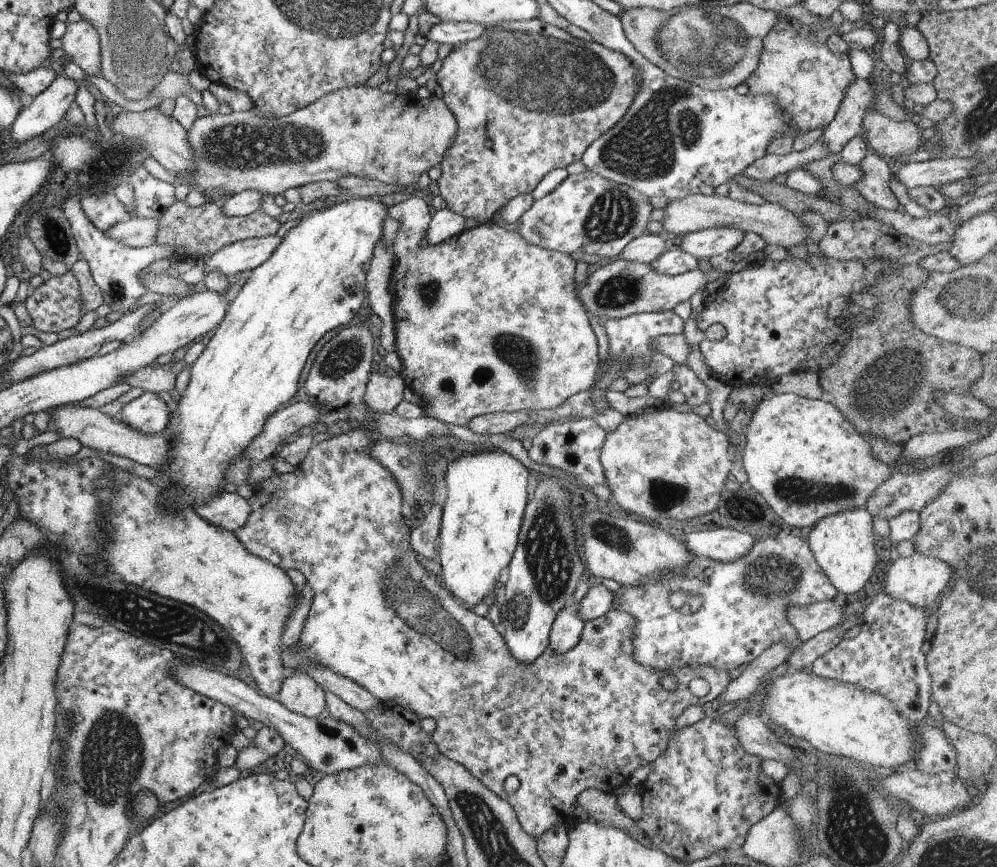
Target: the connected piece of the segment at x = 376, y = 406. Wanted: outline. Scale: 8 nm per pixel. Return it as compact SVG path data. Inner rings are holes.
M375 368L368 374L363 400L371 412L391 412L403 400L405 388L400 374L393 377L380 375Z

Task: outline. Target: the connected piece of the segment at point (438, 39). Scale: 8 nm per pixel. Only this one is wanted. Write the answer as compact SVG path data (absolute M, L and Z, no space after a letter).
M441 21L439 24L431 26L424 38L438 45L449 44L456 46L457 44L474 40L477 36L482 36L485 28L485 25L481 26L481 24L471 22Z

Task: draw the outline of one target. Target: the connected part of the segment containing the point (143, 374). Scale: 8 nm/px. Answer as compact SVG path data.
M157 365L145 366L145 368L129 374L124 384L130 387L139 387L143 391L154 394L173 395L174 374L168 367L162 369Z

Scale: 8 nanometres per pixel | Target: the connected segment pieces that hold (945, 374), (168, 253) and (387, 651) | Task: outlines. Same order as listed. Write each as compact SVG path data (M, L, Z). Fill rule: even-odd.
M859 216L853 221L844 219L830 222L825 234L817 242L822 256L830 259L846 261L879 257L880 259L891 259L894 262L891 273L880 277L873 287L862 291L879 294L881 302L873 307L877 308L879 313L873 316L872 322L861 323L855 328L837 360L818 374L820 387L824 392L823 400L830 402L865 440L868 440L867 436L870 435L879 440L901 443L903 446L908 437L921 434L921 432L959 430L959 428L953 428L950 420L955 416L949 414L939 403L935 402L936 395L952 393L969 396L967 393L969 386L981 378L980 352L921 332L910 321L909 310L910 300L914 295L913 290L919 290L930 273L919 266L919 260L930 254L937 254L941 250L949 251L951 245L951 242L936 245L922 243L869 216Z
M71 194L63 200L61 204L65 218L70 224L75 244L77 245L80 256L87 262L90 274L95 284L103 291L103 302L109 304L111 311L124 314L132 313L136 307L138 299L149 292L140 284L137 276L138 272L149 266L152 262L159 259L169 259L174 257L178 251L177 259L189 256L188 251L181 247L170 248L168 246L148 243L143 247L125 246L119 241L107 238L103 232L97 230L97 227L85 216L80 208L80 198L77 194Z
M363 426L349 427L340 435L312 445L305 459L301 460L301 464L296 466L297 470L295 472L275 474L275 476L261 480L255 486L250 498L247 499L251 512L249 512L245 524L239 530L231 532L231 534L239 540L239 544L249 554L253 554L253 556L257 556L257 558L261 558L261 560L265 560L265 562L269 562L269 564L273 564L273 566L277 566L283 571L288 569L298 570L305 578L307 586L311 588L313 600L311 600L309 612L303 620L298 639L298 651L302 655L310 660L315 660L317 664L327 668L330 672L355 682L380 702L393 702L401 708L407 708L419 719L433 719L435 730L431 733L430 743L439 750L440 754L447 756L451 762L461 764L490 792L493 792L501 800L505 800L515 810L515 818L521 824L525 834L539 840L546 835L545 830L549 830L557 824L561 823L569 829L577 823L572 819L571 810L575 808L575 798L583 790L601 790L615 796L615 790L627 783L628 776L631 776L637 768L647 766L647 764L653 762L666 749L676 718L685 708L692 704L699 705L709 702L709 700L720 696L724 687L732 680L729 673L726 670L719 670L714 666L704 665L703 663L678 666L668 672L675 677L677 687L673 691L664 690L659 685L659 680L666 674L665 671L653 667L644 667L634 661L630 639L636 620L628 612L619 609L609 609L598 618L584 622L577 644L565 654L557 654L557 652L553 654L549 648L546 648L543 654L537 656L529 666L513 660L509 656L507 648L505 648L500 629L495 628L489 618L477 616L471 610L457 603L453 596L439 585L436 579L438 576L433 576L426 571L415 557L415 552L409 544L409 533L412 528L404 515L404 507L399 488L397 488L397 482L377 460L373 460L369 456L369 448L373 446L372 437L375 437L375 434L370 433ZM693 678L701 678L701 680L708 683L709 691L704 696L697 697L689 691L687 683ZM510 775L517 779L518 787L515 792L504 790L503 782Z

